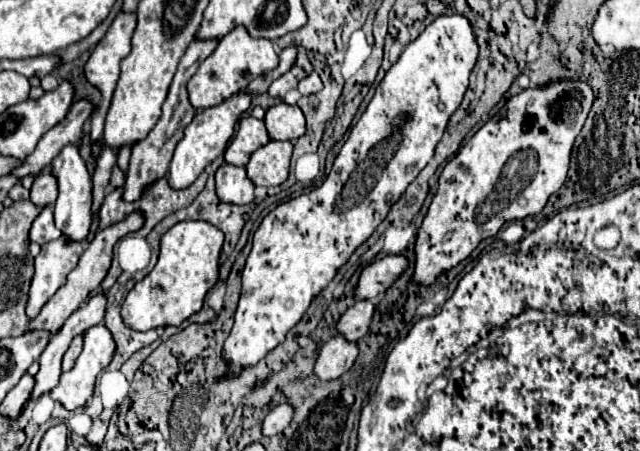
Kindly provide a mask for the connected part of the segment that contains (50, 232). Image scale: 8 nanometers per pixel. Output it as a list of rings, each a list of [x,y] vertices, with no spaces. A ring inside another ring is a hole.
[[[45,206],[41,210],[41,214],[35,218],[33,226],[31,226],[31,232],[29,232],[29,240],[31,242],[37,242],[37,244],[47,244],[47,242],[53,242],[61,236],[61,232],[55,228],[55,222],[53,222],[53,208],[51,206]]]

